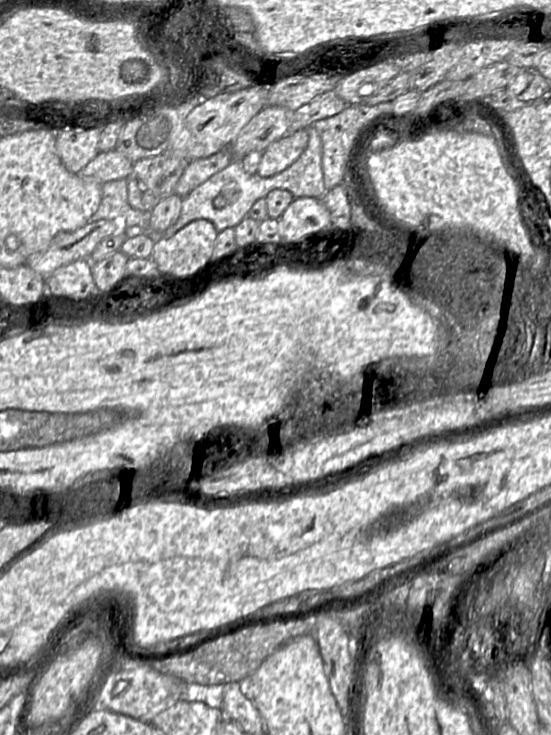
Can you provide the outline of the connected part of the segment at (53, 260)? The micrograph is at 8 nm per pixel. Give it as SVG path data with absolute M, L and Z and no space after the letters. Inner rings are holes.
M111 220L88 222L74 231L60 232L45 252L32 254L25 265L47 278L65 264L89 258L101 240L117 232L118 228Z

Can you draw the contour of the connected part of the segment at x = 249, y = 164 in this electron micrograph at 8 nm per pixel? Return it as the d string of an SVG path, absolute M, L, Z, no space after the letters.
M266 106L255 115L230 143L233 160L241 160L244 170L257 173L263 151L289 133L294 111L282 106Z

